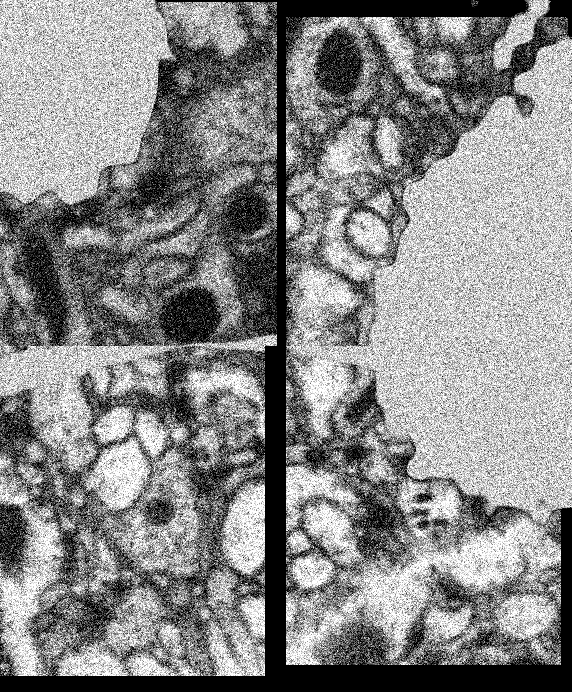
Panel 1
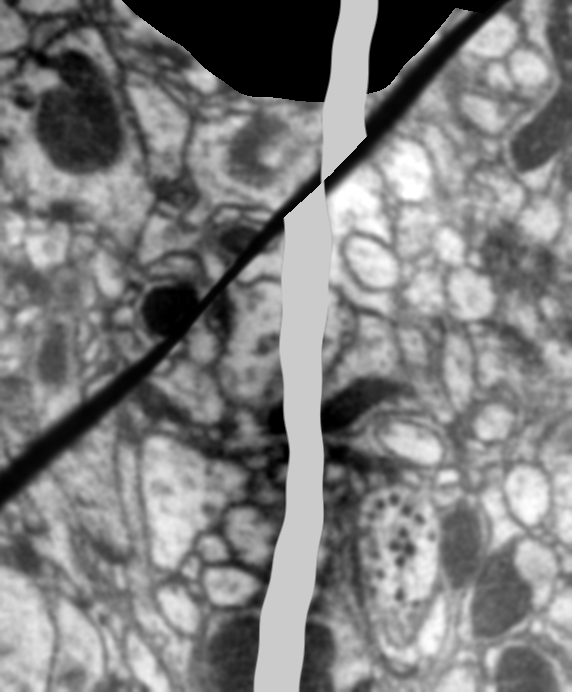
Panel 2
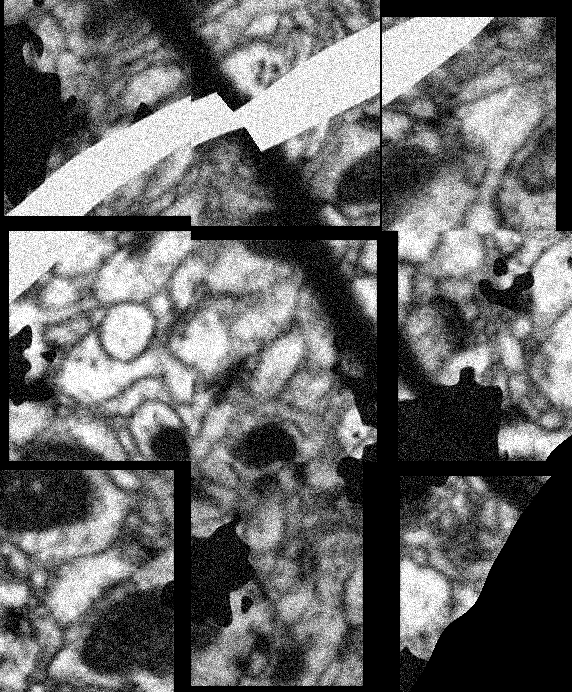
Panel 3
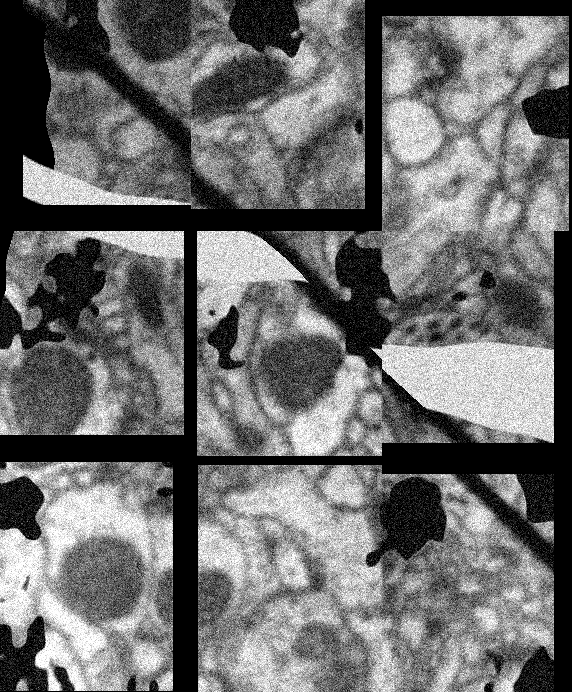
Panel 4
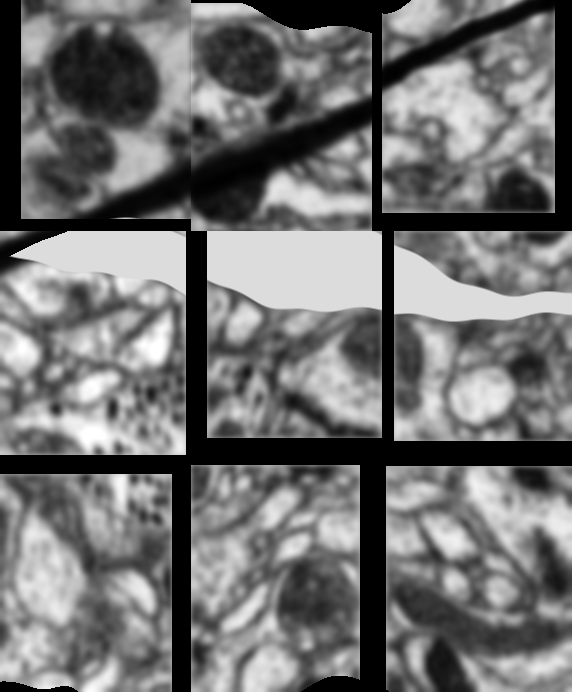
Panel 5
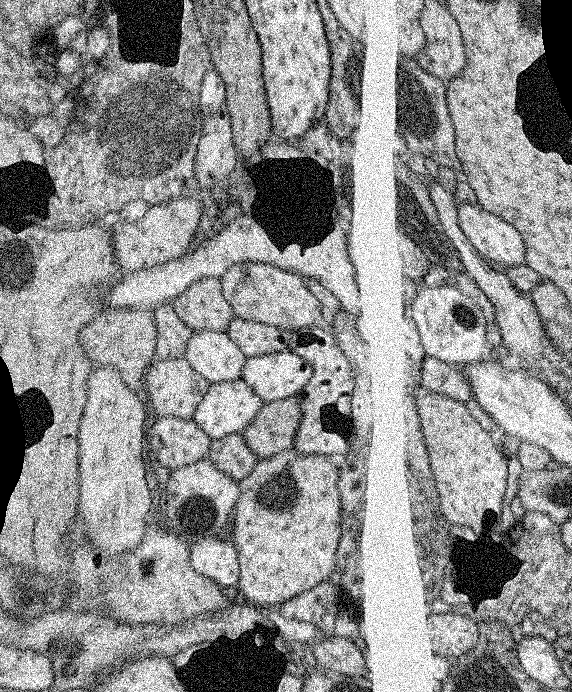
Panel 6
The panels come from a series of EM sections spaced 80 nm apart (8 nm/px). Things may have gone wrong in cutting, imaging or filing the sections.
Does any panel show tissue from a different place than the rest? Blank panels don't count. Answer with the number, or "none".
6

